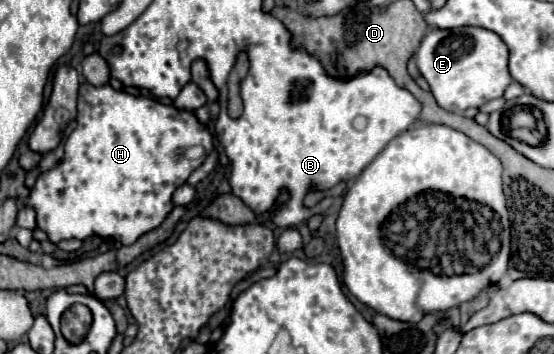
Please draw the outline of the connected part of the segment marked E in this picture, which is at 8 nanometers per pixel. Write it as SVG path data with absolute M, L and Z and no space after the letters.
M480 26L430 30L424 36L414 60L420 74L430 84L436 102L454 114L462 114L466 108L478 108L488 100L500 98L512 82L508 72L508 48L496 32Z

